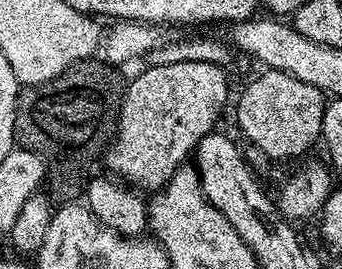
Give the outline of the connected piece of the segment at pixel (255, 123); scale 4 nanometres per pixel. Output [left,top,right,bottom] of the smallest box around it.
[237,71,325,159]

